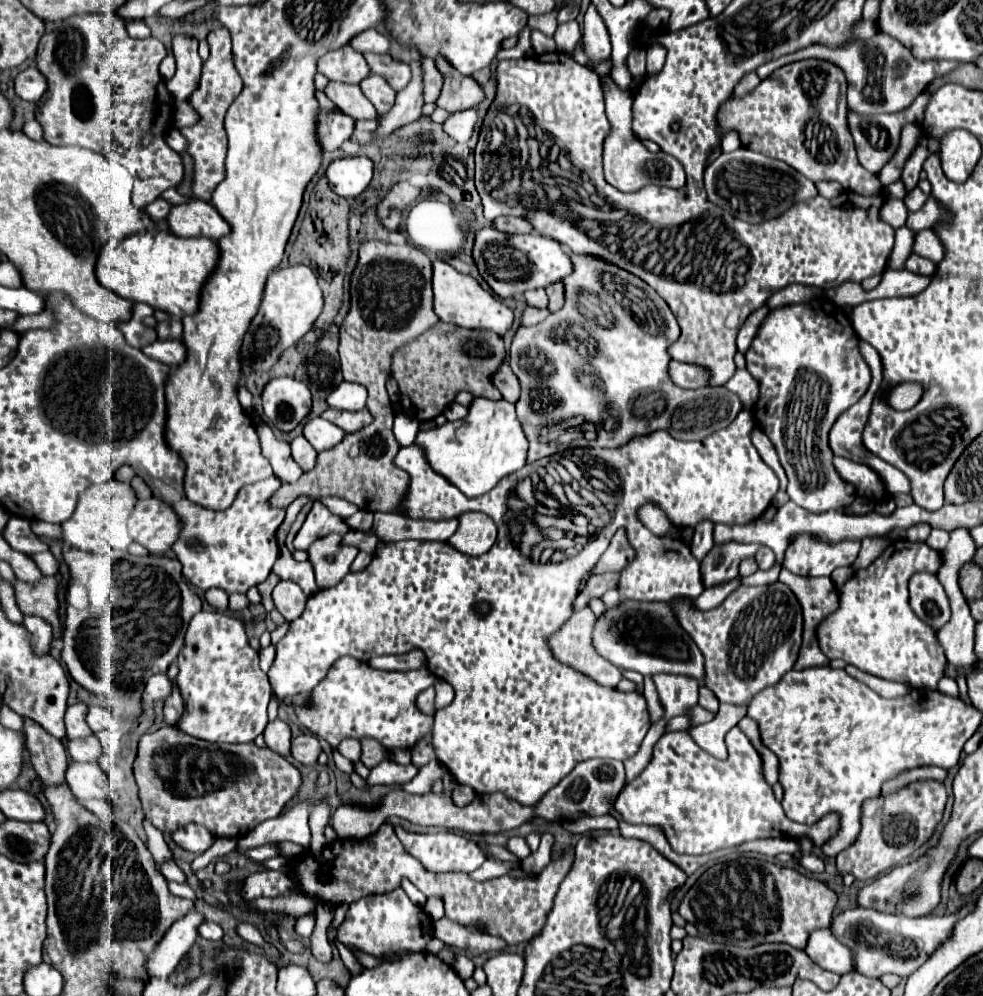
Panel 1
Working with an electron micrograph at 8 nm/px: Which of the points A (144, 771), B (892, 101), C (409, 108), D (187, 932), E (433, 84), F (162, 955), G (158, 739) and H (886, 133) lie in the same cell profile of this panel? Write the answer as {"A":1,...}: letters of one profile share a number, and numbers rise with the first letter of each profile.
{"A":1,"B":2,"C":3,"D":4,"E":5,"F":4,"G":1,"H":6}

